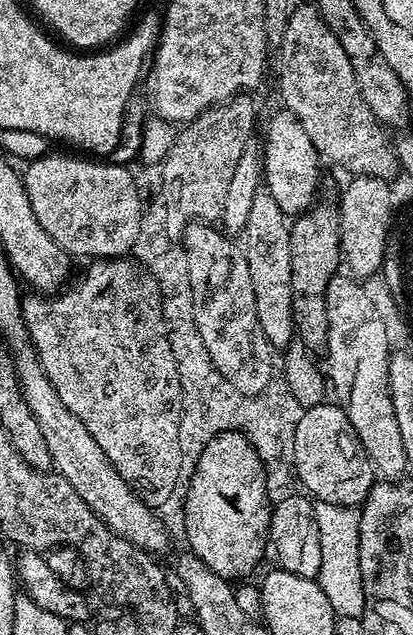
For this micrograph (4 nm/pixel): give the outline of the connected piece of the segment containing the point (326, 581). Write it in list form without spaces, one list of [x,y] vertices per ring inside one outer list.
[[[316,502],[315,520],[321,537],[321,567],[317,582],[334,608],[337,617],[361,617],[364,613],[365,592],[362,584],[361,561],[358,560],[360,539],[360,515],[349,506],[338,506],[329,502]]]

